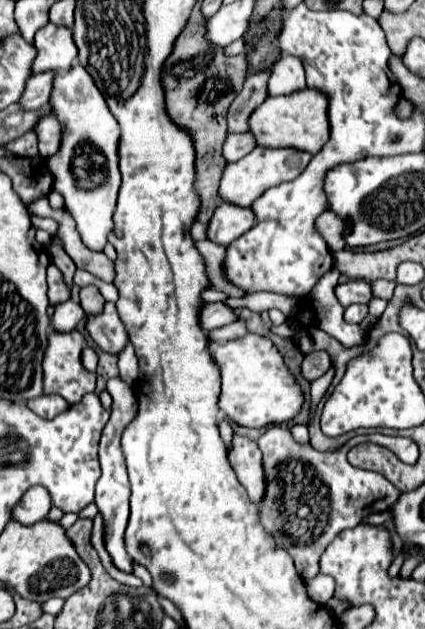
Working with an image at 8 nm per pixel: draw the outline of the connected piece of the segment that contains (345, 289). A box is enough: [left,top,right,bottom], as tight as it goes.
[334,279,372,307]

